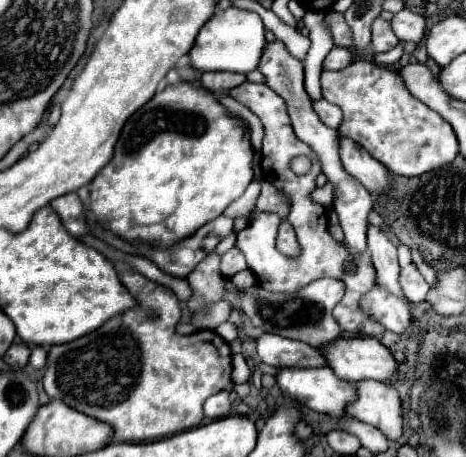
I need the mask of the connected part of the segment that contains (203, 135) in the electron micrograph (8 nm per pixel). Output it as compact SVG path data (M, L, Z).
M179 82L165 86L127 120L115 146L113 160L91 182L91 212L107 230L123 238L139 238L143 242L169 246L221 216L231 200L245 192L251 180L251 128L219 102L217 92L209 92L193 82Z

